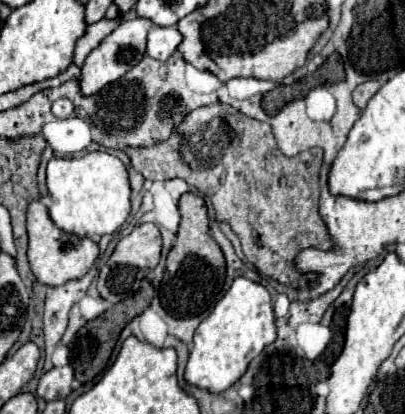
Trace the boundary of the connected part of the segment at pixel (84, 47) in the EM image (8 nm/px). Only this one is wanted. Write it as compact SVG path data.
M115 18L115 20L99 20L99 22L95 22L95 24L91 24L87 30L85 30L85 34L77 40L77 46L75 46L75 52L73 52L73 64L75 66L81 66L83 64L83 60L87 58L87 54L105 38L105 36L109 36L115 28L117 28L117 24L119 24L121 20L119 18Z

